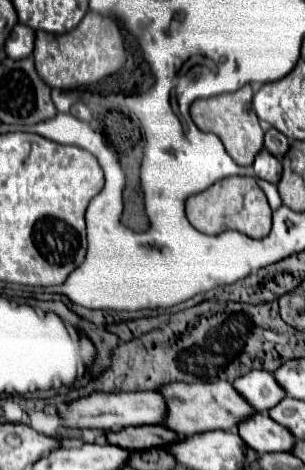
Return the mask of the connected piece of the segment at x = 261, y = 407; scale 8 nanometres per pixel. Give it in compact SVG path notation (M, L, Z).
M251 371L245 377L239 377L233 381L233 387L241 391L241 397L257 409L257 413L267 413L271 407L275 407L285 395L285 391L275 383L273 373L269 371Z

